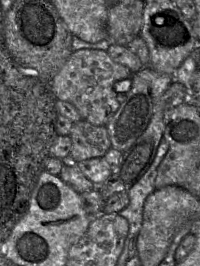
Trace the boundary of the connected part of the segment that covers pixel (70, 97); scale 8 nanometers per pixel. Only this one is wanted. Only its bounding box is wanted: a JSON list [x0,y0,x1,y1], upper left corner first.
[51,49,133,127]

